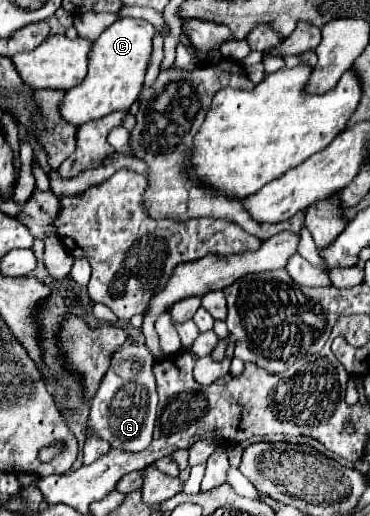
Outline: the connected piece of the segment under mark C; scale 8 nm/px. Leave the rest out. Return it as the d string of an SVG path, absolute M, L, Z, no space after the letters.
M118 18L110 28L106 28L90 48L86 78L64 94L58 108L60 116L68 124L82 126L104 118L110 112L128 110L140 94L146 66L150 62L154 34L158 34L154 26L138 18Z

